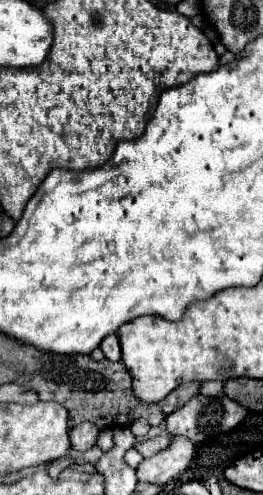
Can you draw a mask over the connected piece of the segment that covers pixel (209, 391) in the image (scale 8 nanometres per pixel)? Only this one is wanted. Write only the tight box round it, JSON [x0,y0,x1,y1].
[200,380,224,396]

